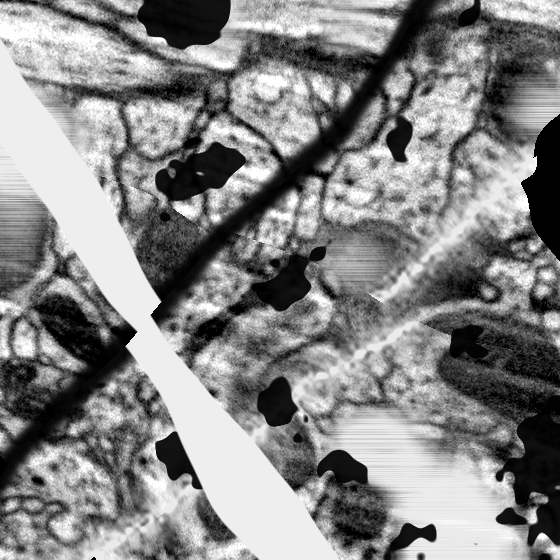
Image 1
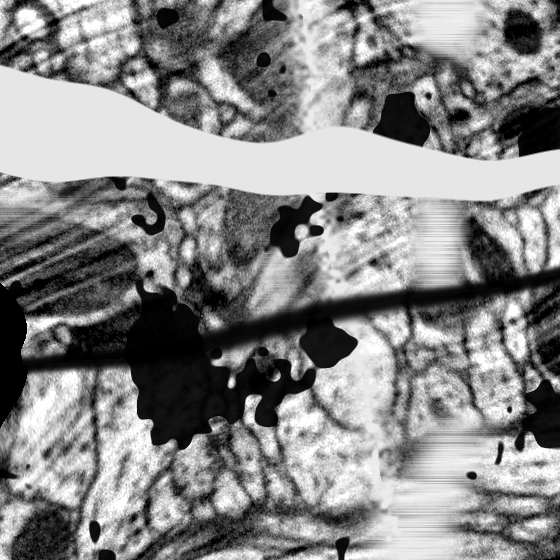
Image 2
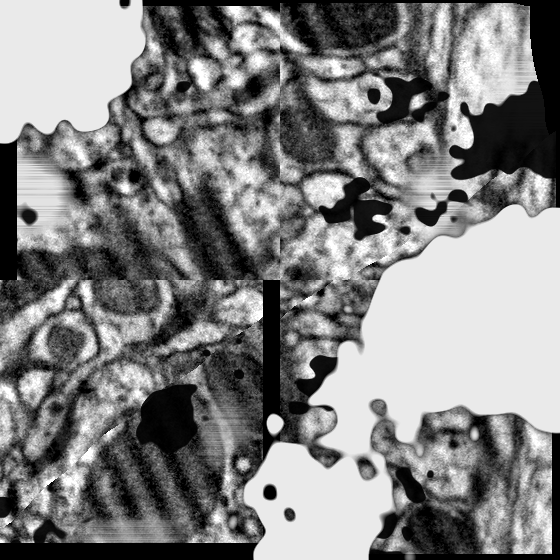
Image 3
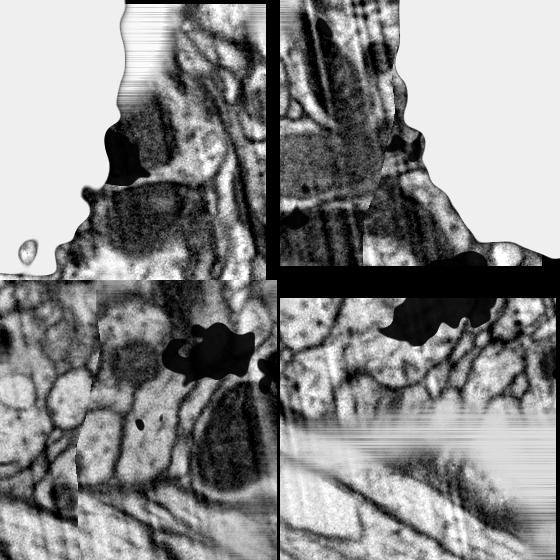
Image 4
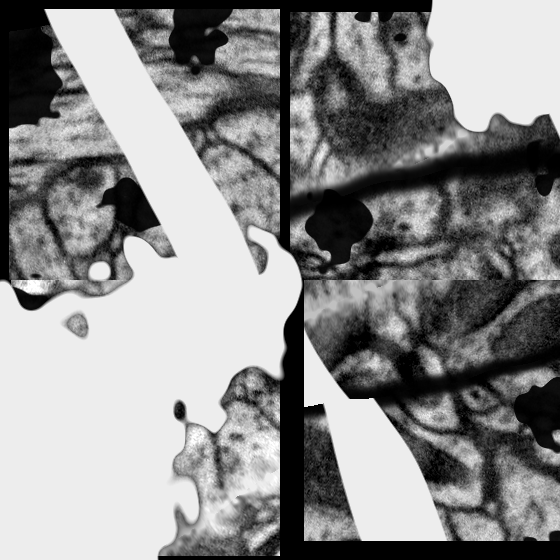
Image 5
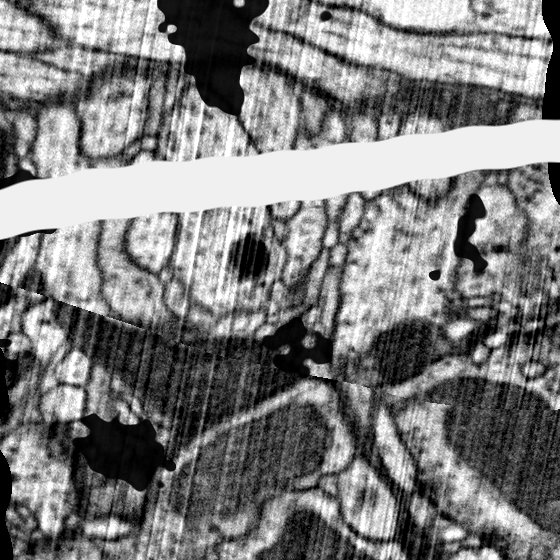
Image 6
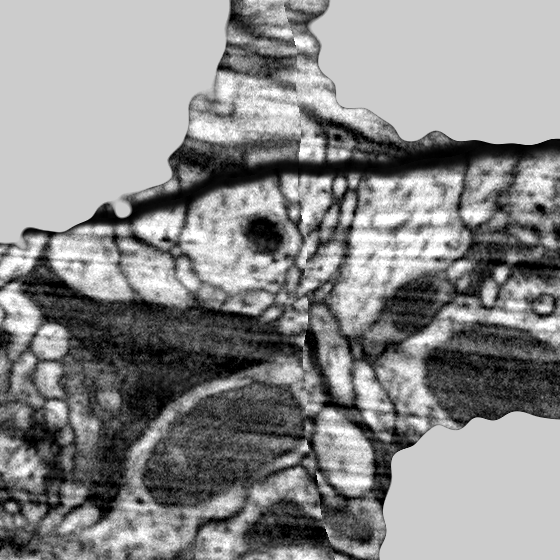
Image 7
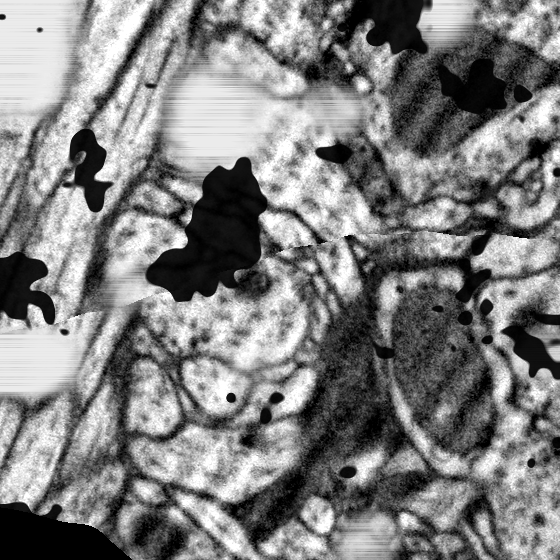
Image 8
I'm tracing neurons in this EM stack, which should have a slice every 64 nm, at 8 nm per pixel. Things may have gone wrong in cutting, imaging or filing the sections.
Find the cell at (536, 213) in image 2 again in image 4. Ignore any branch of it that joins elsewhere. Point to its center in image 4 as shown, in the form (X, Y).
(254, 322)

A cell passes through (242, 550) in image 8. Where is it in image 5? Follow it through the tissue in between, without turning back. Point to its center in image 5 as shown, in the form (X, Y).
(318, 49)

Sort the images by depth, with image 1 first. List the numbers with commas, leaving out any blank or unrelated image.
1, 2, 3, 4, 5, 6, 7, 8

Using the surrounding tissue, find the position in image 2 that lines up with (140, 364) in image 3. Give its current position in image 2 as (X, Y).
(178, 259)

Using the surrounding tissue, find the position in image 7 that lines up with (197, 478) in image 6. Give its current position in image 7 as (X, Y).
(173, 453)

